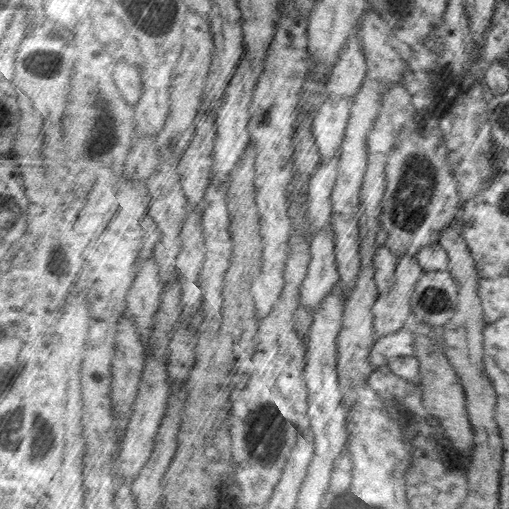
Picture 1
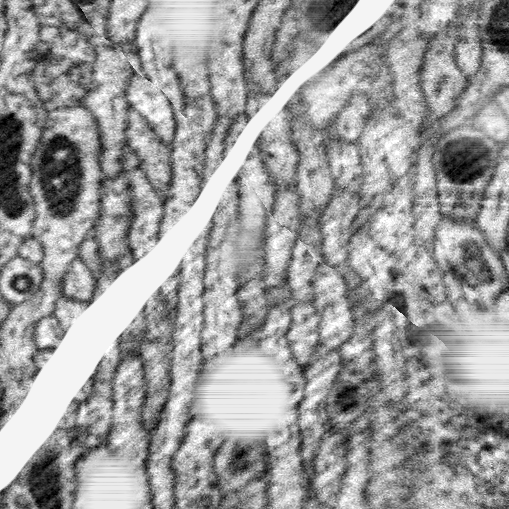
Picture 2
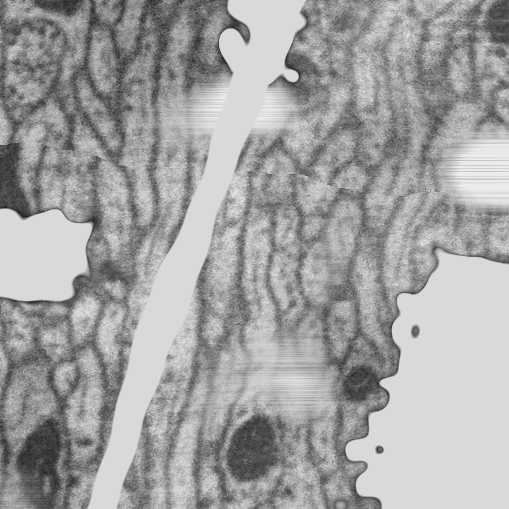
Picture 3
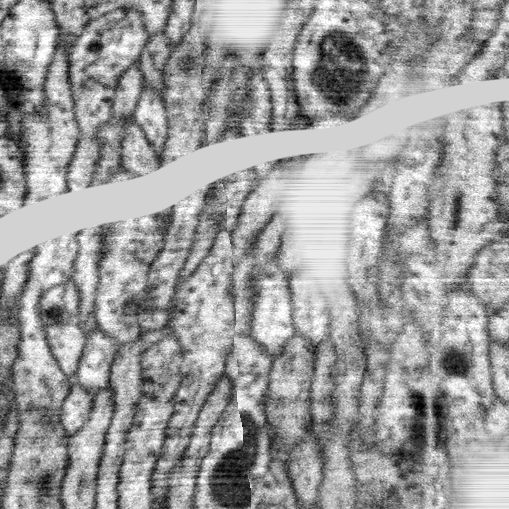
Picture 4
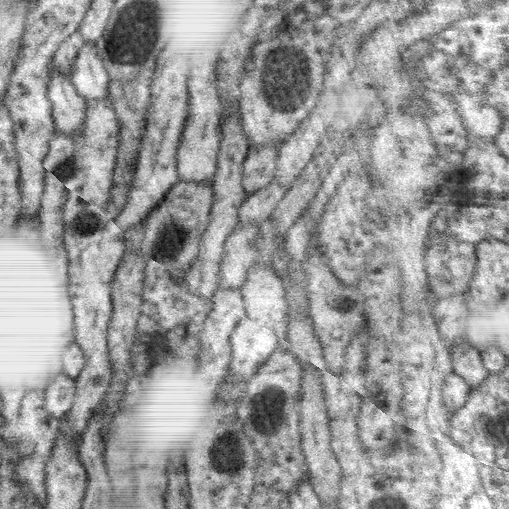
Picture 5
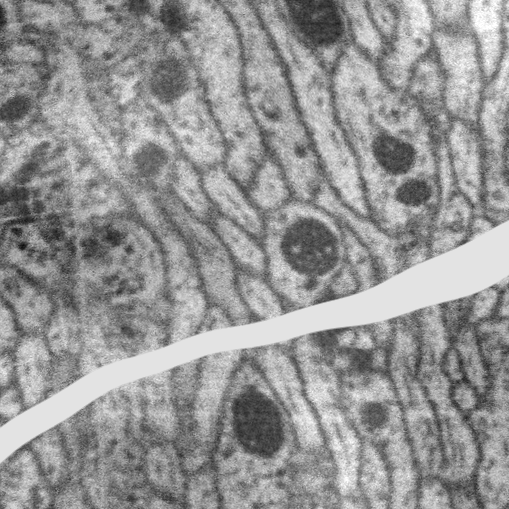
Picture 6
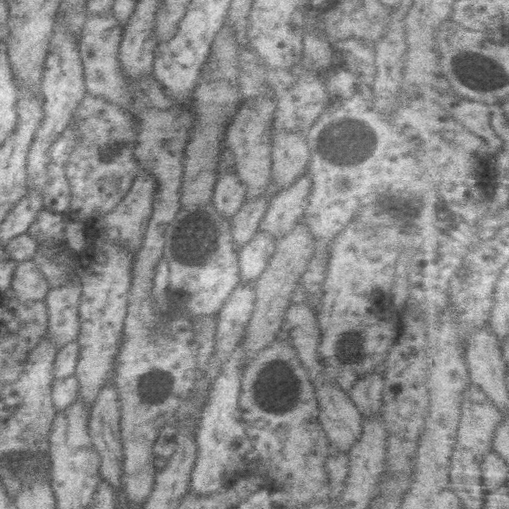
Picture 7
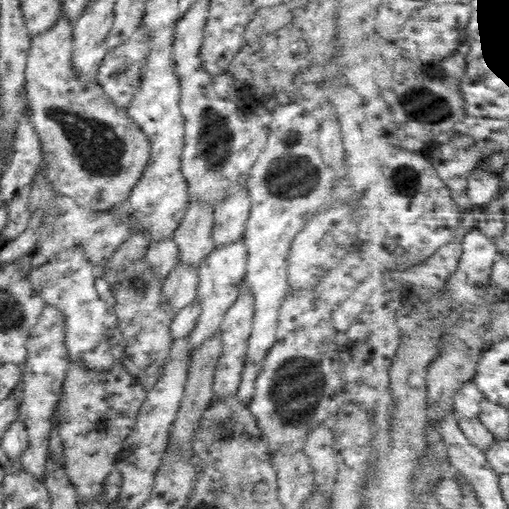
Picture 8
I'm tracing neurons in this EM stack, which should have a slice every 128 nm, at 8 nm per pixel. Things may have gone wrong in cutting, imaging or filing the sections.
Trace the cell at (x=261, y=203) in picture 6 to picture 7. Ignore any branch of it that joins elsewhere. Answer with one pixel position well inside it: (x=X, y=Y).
(x=229, y=195)

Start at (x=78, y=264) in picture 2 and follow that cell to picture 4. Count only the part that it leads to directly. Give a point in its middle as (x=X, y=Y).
(x=94, y=371)

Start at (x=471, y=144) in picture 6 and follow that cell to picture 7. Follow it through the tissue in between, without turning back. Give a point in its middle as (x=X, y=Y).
(x=18, y=222)

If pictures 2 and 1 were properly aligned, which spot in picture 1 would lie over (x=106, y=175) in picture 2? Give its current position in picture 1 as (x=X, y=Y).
(x=374, y=176)

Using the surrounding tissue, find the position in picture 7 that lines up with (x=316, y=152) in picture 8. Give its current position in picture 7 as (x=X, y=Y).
(x=369, y=118)

